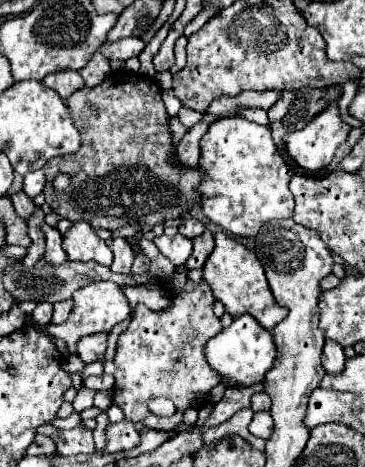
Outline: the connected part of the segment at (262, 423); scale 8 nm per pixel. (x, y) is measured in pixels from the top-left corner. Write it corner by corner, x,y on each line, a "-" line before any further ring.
257,412
249,424
249,432
253,436
259,436
259,438
269,438
271,436
271,430
273,430
273,418
269,412

